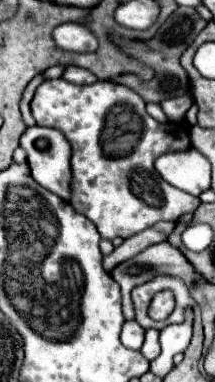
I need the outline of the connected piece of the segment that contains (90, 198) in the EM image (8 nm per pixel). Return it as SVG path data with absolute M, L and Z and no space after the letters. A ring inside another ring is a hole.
M65 79L45 81L31 103L33 117L37 125L59 129L73 147L71 169L71 207L91 219L103 239L133 237L135 233L159 223L177 221L179 217L193 213L197 209L199 197L193 197L177 187L171 187L159 173L155 173L155 159L169 151L183 151L191 147L189 129L181 123L159 123L145 111L145 101L129 87L111 81L97 81L93 85L75 85Z

